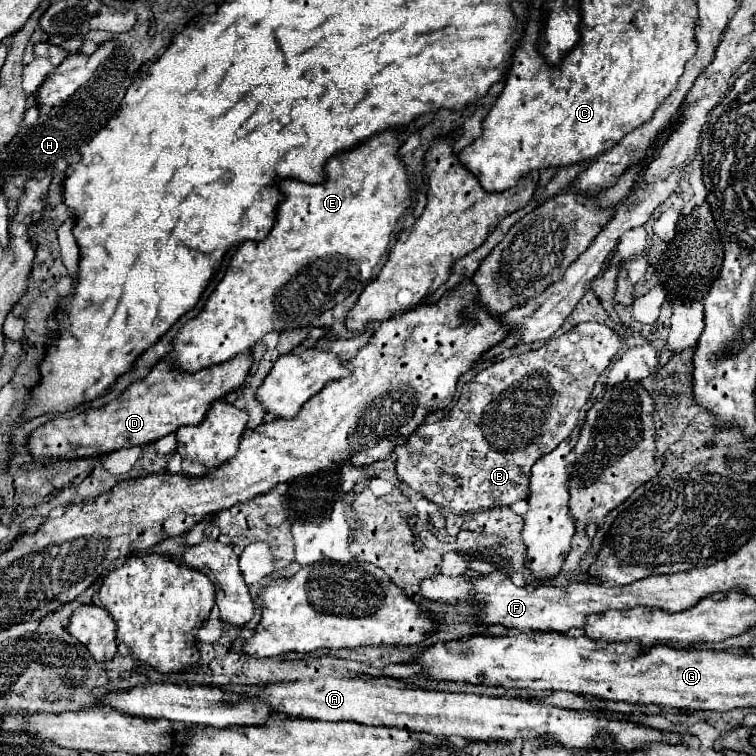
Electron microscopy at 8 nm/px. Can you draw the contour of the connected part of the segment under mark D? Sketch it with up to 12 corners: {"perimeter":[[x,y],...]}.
{"perimeter":[[252,357],[158,363],[112,403],[34,429],[34,459],[104,455],[200,423]]}

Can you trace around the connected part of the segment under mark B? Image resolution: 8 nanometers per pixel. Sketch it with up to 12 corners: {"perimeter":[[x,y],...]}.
{"perimeter":[[580,323],[496,361],[394,447],[454,513],[528,499],[624,337]]}

